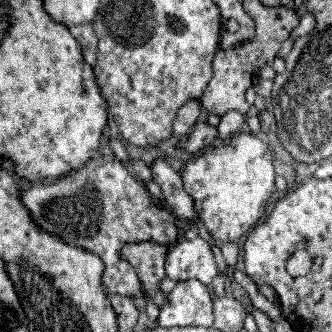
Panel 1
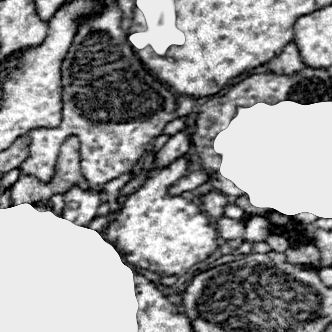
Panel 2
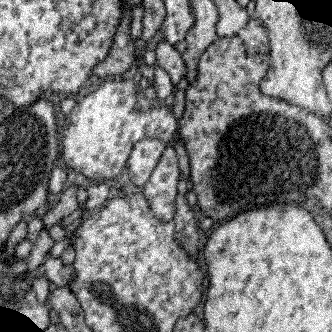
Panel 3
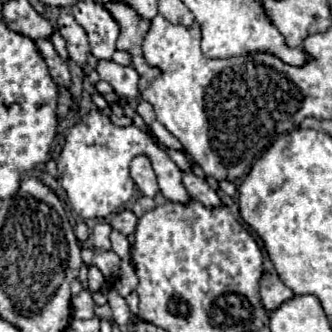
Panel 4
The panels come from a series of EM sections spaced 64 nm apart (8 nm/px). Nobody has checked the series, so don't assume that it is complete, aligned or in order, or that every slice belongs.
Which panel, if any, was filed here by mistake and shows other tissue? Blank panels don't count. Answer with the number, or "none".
none

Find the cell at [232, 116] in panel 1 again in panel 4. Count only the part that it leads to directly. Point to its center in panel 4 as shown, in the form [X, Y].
[101, 232]

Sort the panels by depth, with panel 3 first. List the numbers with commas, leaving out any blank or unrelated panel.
3, 4, 2, 1

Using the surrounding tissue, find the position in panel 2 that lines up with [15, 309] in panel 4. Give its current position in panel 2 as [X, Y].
[308, 318]

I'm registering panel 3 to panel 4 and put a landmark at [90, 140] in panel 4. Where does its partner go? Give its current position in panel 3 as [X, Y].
[116, 104]

